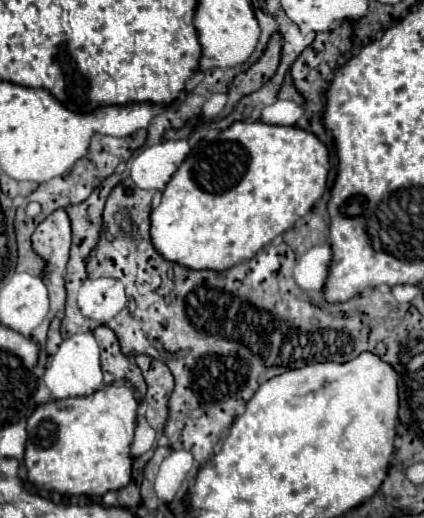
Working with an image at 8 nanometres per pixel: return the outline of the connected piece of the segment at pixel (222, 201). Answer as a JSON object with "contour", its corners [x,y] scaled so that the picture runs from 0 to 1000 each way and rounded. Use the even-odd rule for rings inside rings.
{"contour":[[[616,234],[550,237],[483,280],[460,284],[394,353],[375,400],[356,411],[361,473],[389,500],[432,515],[531,523],[564,504],[592,500],[616,477],[724,415],[767,369],[776,322],[771,284],[729,253]]]}

